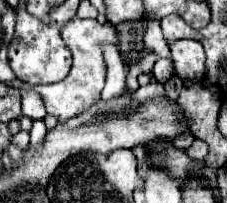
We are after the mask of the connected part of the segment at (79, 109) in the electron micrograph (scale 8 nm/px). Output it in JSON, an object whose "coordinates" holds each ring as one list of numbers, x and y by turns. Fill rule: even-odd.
{"coordinates":[[73,17,63,26,61,36,72,53,71,71,63,81,55,83,55,97,41,97,41,99,47,107,47,113,53,113,59,123,65,123,71,117,81,115,101,99,101,89,105,83,105,61,101,41,117,43,117,29,111,23,99,23,97,19]]}

